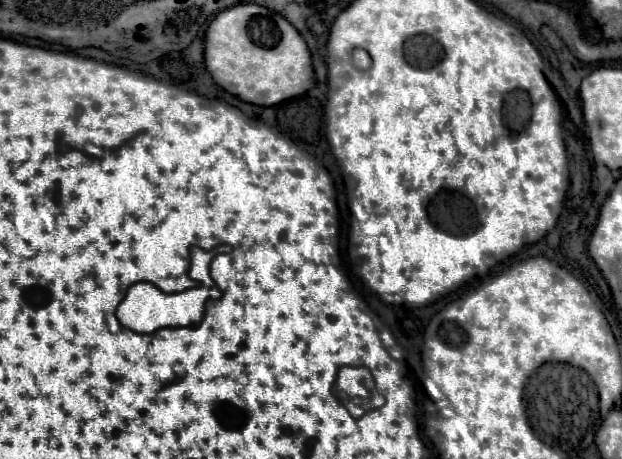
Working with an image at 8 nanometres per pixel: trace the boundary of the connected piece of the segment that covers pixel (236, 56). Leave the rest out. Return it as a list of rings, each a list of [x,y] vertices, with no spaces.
[[[236,4],[214,16],[206,30],[204,60],[218,86],[256,106],[276,106],[314,86],[312,58],[304,38],[286,18],[258,4]]]

